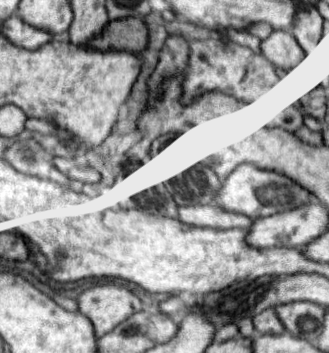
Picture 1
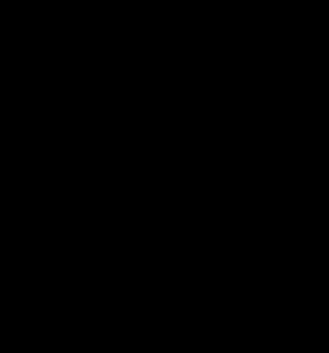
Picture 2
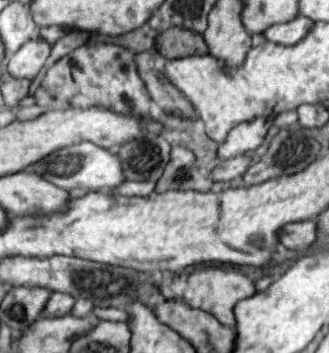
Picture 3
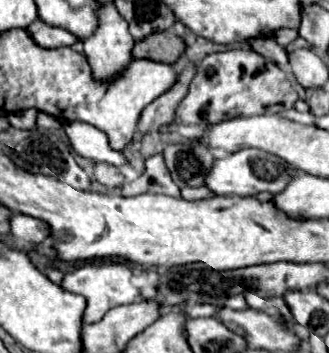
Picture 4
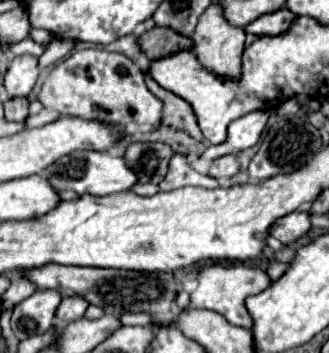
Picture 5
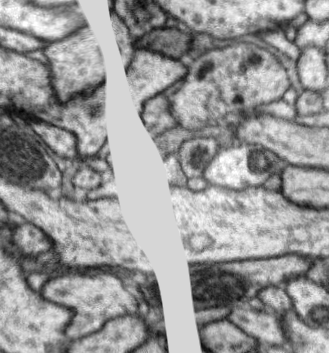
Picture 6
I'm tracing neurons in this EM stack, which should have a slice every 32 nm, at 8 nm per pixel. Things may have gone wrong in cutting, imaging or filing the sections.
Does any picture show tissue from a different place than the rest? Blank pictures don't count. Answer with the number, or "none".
none

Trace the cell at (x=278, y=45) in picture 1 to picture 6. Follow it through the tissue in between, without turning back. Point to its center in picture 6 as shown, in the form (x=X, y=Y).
(x=311, y=68)

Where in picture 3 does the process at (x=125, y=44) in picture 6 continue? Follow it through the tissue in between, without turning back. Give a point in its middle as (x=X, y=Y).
(x=226, y=39)

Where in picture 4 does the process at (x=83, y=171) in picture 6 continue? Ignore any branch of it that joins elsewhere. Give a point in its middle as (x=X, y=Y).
(x=109, y=177)

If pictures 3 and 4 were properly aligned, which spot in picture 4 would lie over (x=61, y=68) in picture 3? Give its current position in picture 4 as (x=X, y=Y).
(x=274, y=73)

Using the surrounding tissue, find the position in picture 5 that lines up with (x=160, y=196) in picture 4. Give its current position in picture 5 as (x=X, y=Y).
(x=176, y=190)

